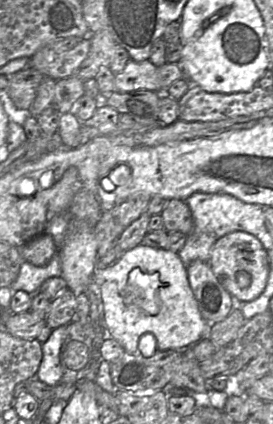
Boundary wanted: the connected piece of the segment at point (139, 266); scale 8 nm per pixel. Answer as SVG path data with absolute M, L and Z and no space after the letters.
M139 244L139 245L135 246L134 248L129 249L126 252L124 252L113 264L109 265L108 267L106 267L106 268L97 268L96 267L94 270L94 273L93 273L93 281L95 281L101 287L102 301L103 301L103 305L104 305L104 319L105 319L105 326L106 326L106 331L108 333L108 336L117 340L123 346L123 348L125 349L125 351L127 353L134 354L134 355L140 354L139 341L140 341L140 338L145 334L152 334L154 336L155 341L156 341L156 349L158 349L158 350L165 351L165 350L174 350L174 349L181 349L181 348L190 348L192 345L199 342L203 338L203 332L208 325L214 325L214 324L208 324L203 319L203 317L200 313L199 307L198 307L198 303L194 297L194 294L192 292L192 289L191 289L189 281L188 281L187 268L183 264L178 253L172 252L170 250L165 250L165 249L161 249L161 248L153 248L153 247Z

